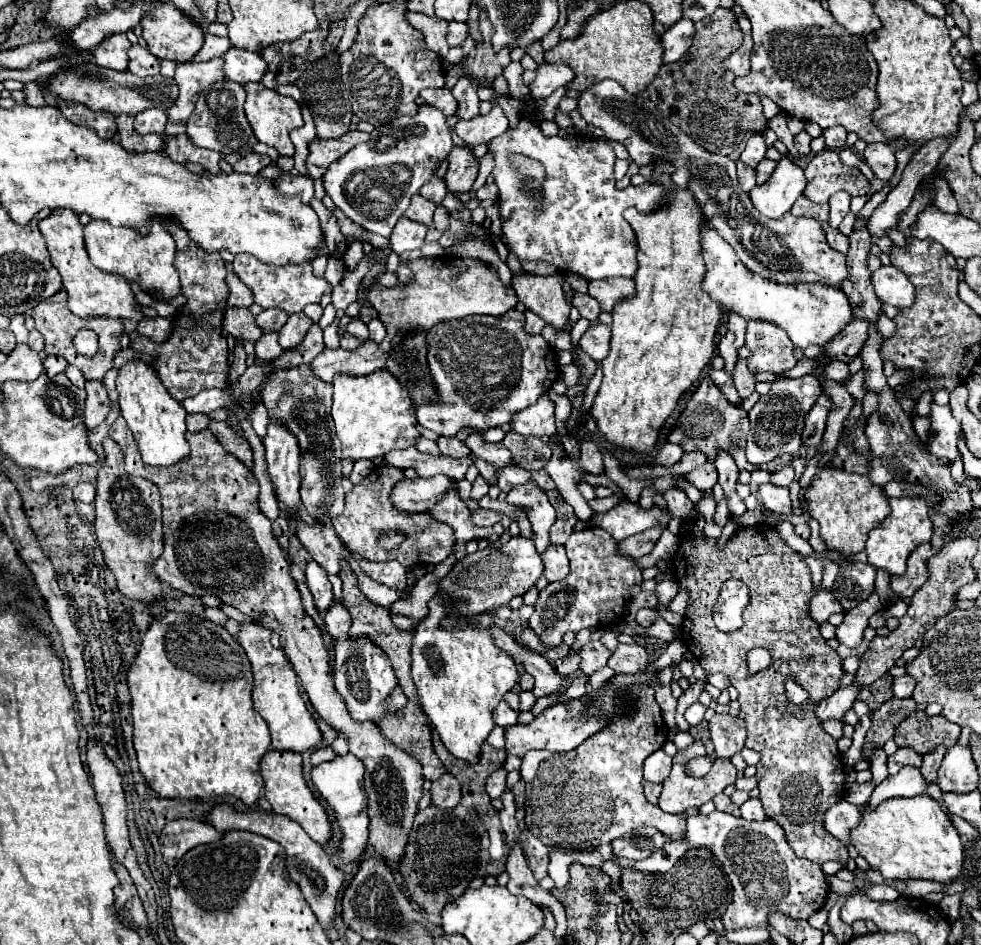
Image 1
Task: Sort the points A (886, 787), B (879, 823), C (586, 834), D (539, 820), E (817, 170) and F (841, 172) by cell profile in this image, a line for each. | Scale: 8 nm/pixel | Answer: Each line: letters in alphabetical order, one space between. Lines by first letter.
A
B
C D
E F

